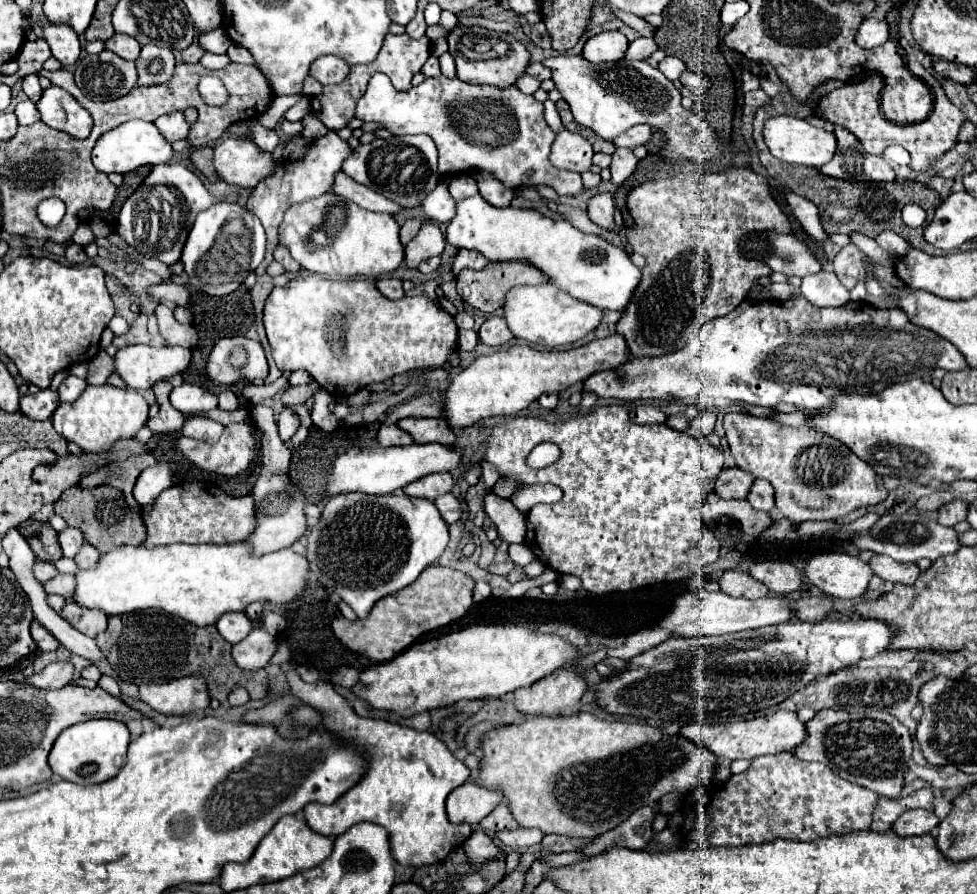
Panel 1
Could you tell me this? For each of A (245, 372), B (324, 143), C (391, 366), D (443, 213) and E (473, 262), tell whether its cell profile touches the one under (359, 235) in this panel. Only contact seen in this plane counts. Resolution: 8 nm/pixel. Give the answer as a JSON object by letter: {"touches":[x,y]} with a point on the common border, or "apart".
{"A":"apart","B":{"touches":[281,221]},"C":{"touches":[361,276]},"D":"apart","E":"apart"}

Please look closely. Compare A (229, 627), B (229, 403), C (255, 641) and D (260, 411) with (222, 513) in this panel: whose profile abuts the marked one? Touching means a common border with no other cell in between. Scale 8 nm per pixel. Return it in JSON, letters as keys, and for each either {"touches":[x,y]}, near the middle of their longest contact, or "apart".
{"A":"apart","B":"apart","C":"apart","D":{"touches":[254,516]}}

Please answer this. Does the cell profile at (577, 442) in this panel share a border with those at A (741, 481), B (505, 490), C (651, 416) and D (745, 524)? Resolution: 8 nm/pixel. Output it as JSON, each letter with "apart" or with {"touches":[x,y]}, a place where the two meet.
{"A":{"touches":[716,479]},"B":{"touches":[510,481]},"C":{"touches":[644,423]},"D":{"touches":[706,525]}}

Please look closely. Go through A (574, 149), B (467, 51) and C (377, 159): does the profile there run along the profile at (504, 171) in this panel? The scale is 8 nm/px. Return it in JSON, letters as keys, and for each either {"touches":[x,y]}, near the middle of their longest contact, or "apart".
{"A":{"touches":[554,165]},"B":{"touches":[483,83]},"C":{"touches":[434,144]}}

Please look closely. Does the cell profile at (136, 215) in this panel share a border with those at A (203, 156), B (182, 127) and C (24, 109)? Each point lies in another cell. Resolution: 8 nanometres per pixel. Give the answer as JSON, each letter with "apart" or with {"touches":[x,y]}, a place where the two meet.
{"A":{"touches":[196,171]},"B":"apart","C":"apart"}

